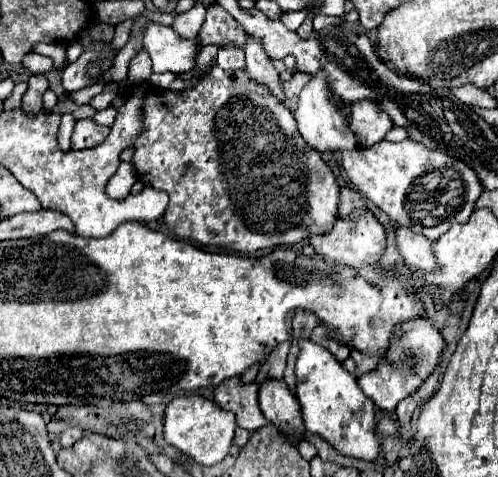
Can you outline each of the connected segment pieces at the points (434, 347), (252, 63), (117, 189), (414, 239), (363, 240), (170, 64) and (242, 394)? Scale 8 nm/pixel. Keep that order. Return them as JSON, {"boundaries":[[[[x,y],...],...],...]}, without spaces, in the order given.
{"boundaries":[[[[416,318],[410,322],[404,322],[402,328],[398,330],[398,334],[394,336],[392,342],[392,350],[390,350],[390,358],[394,360],[392,364],[386,362],[384,358],[380,360],[378,368],[374,372],[364,374],[358,384],[364,390],[364,394],[368,398],[372,398],[372,402],[384,410],[384,412],[396,412],[396,404],[400,400],[404,400],[406,396],[410,396],[436,368],[438,356],[444,348],[444,338],[438,332],[438,328],[428,320],[428,318]]],[[[248,36],[244,52],[246,52],[246,68],[244,68],[246,74],[252,80],[256,80],[258,84],[264,84],[266,88],[270,88],[270,92],[278,98],[278,102],[286,102],[280,76],[278,76],[276,68],[272,66],[272,60],[264,52],[264,48],[260,48],[260,42],[256,42],[252,36]]],[[[122,162],[118,172],[108,182],[108,194],[114,198],[126,198],[134,182],[136,182],[136,172],[132,168],[132,162]]],[[[398,226],[396,228],[396,246],[408,266],[414,266],[418,270],[432,272],[436,270],[436,258],[432,254],[432,242],[426,236],[420,236],[416,232],[410,232],[410,228]]],[[[354,210],[350,218],[338,218],[332,232],[322,236],[312,236],[310,244],[320,256],[326,258],[326,262],[360,268],[362,264],[380,262],[386,248],[386,232],[384,232],[384,226],[378,222],[378,218],[370,210]]],[[[148,24],[144,30],[142,48],[150,54],[154,72],[190,72],[196,66],[196,58],[200,52],[198,38],[182,38],[172,30],[172,26],[164,24]]],[[[232,378],[224,386],[216,388],[220,394],[214,394],[214,400],[220,408],[236,414],[236,424],[248,432],[256,432],[270,422],[264,418],[258,406],[258,386],[240,384],[240,378]]]]}

